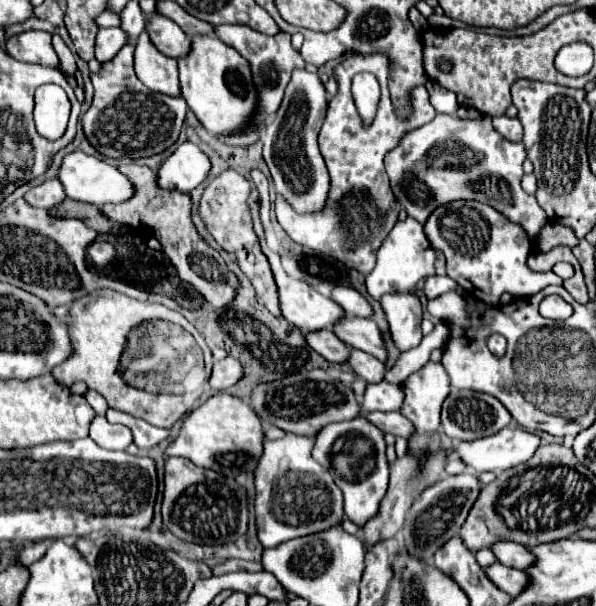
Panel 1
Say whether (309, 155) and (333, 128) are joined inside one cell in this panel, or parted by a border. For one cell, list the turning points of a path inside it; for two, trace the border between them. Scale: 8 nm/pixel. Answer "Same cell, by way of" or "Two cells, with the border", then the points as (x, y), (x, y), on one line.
Two cells, with the border (321, 209), (328, 198), (330, 178), (317, 140), (327, 113), (329, 100)

